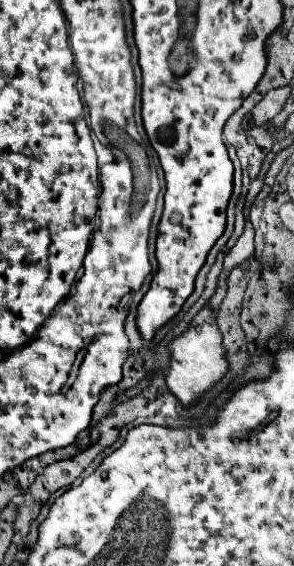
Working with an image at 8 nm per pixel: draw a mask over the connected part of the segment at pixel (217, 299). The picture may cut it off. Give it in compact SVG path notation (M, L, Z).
M222 272L220 280L218 280L216 294L196 314L196 318L192 320L190 328L170 344L172 362L170 362L170 368L166 372L166 384L168 384L170 392L180 400L180 404L184 408L192 406L204 392L208 392L216 382L220 382L222 376L230 368L230 362L228 362L228 356L226 356L226 348L222 344L222 332L220 332L220 328L216 324L216 314L218 314L218 308L220 308L224 296L226 296L226 288L228 288L226 280L228 280L228 274Z

